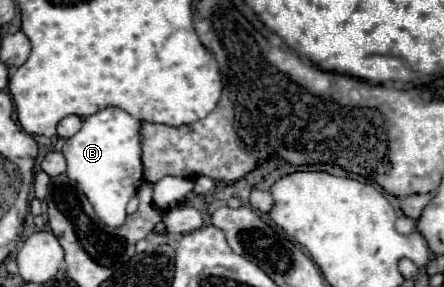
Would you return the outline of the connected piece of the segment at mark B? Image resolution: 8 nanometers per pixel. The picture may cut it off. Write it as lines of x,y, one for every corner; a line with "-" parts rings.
108,106
84,118
82,128
62,146
62,154
68,164
66,176
78,182
78,186
94,206
96,216
112,228
124,224
126,204
144,182
140,126
140,120
132,118
122,108

